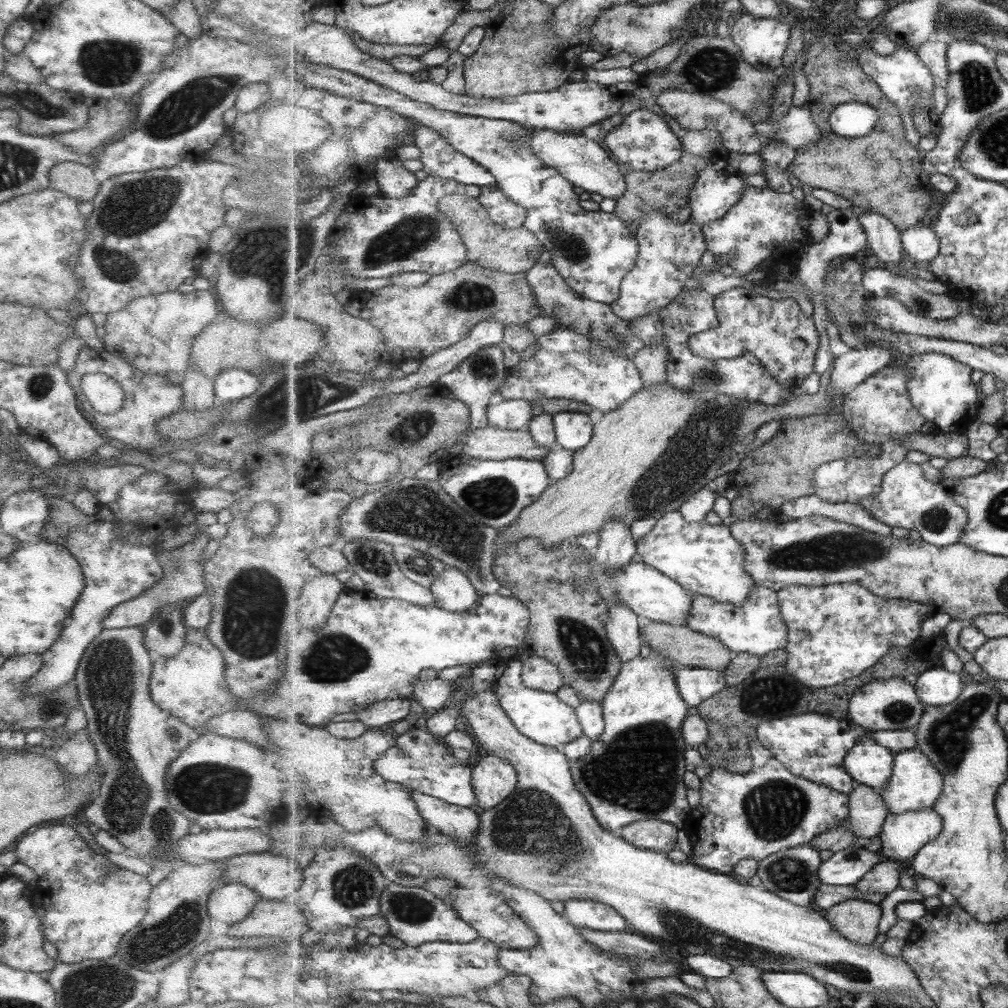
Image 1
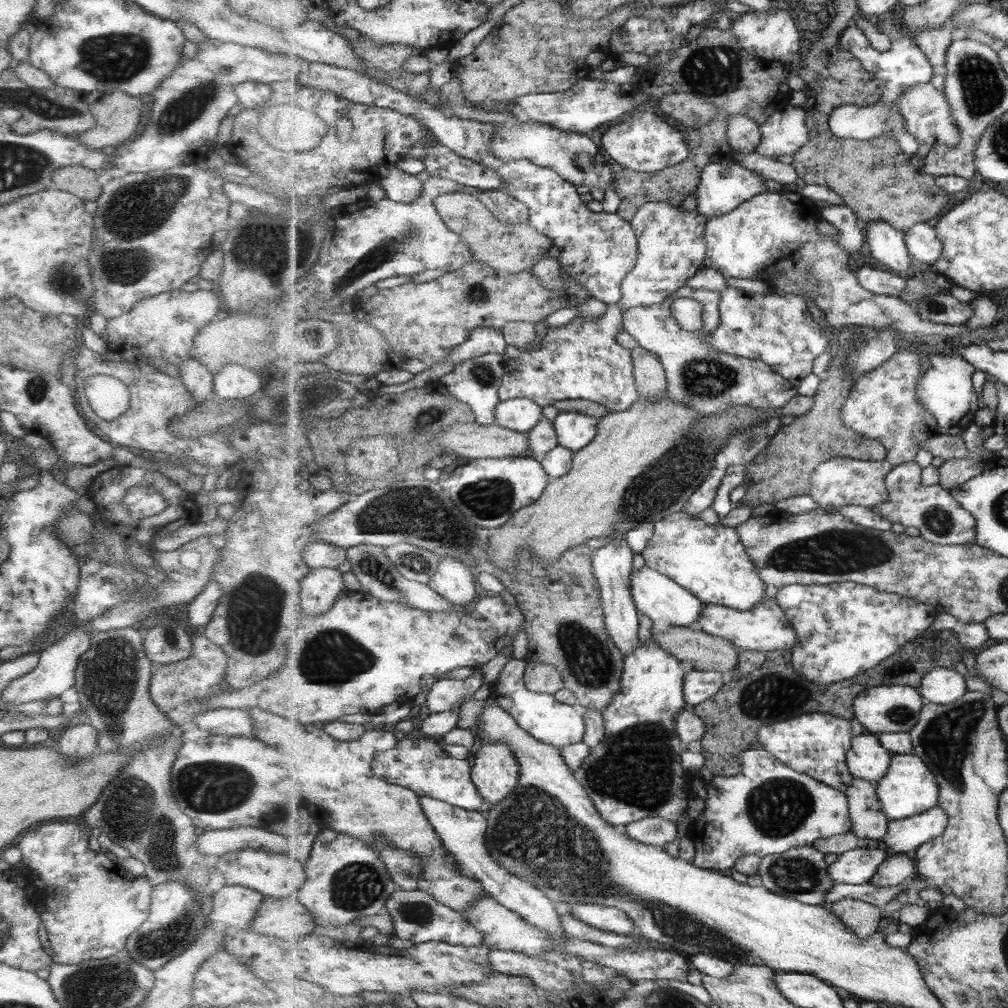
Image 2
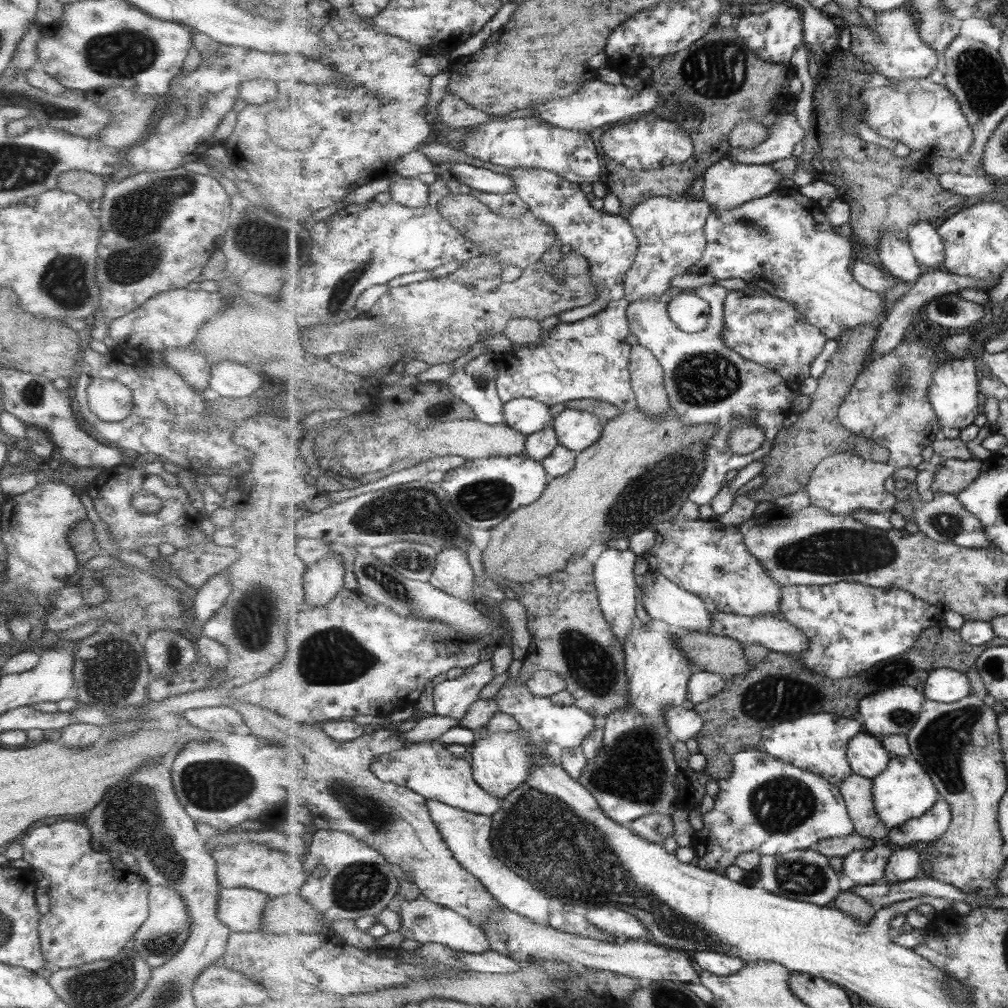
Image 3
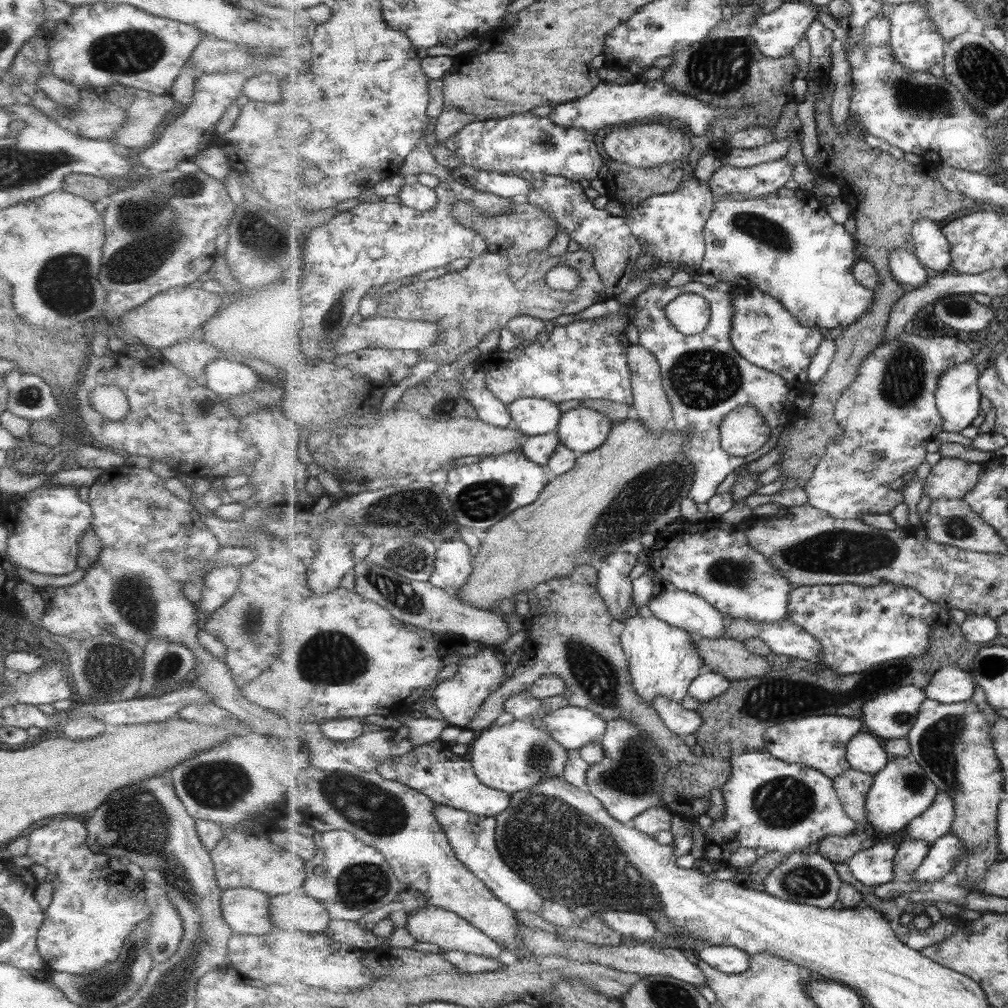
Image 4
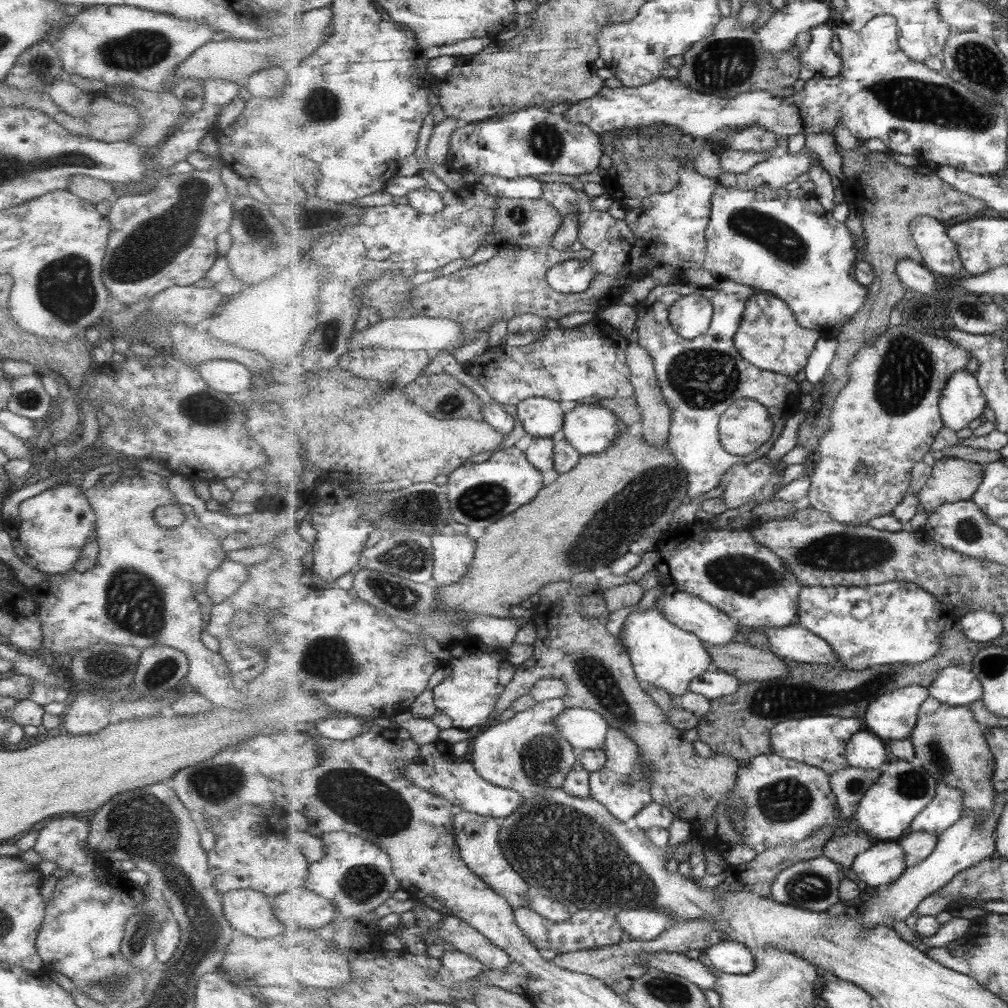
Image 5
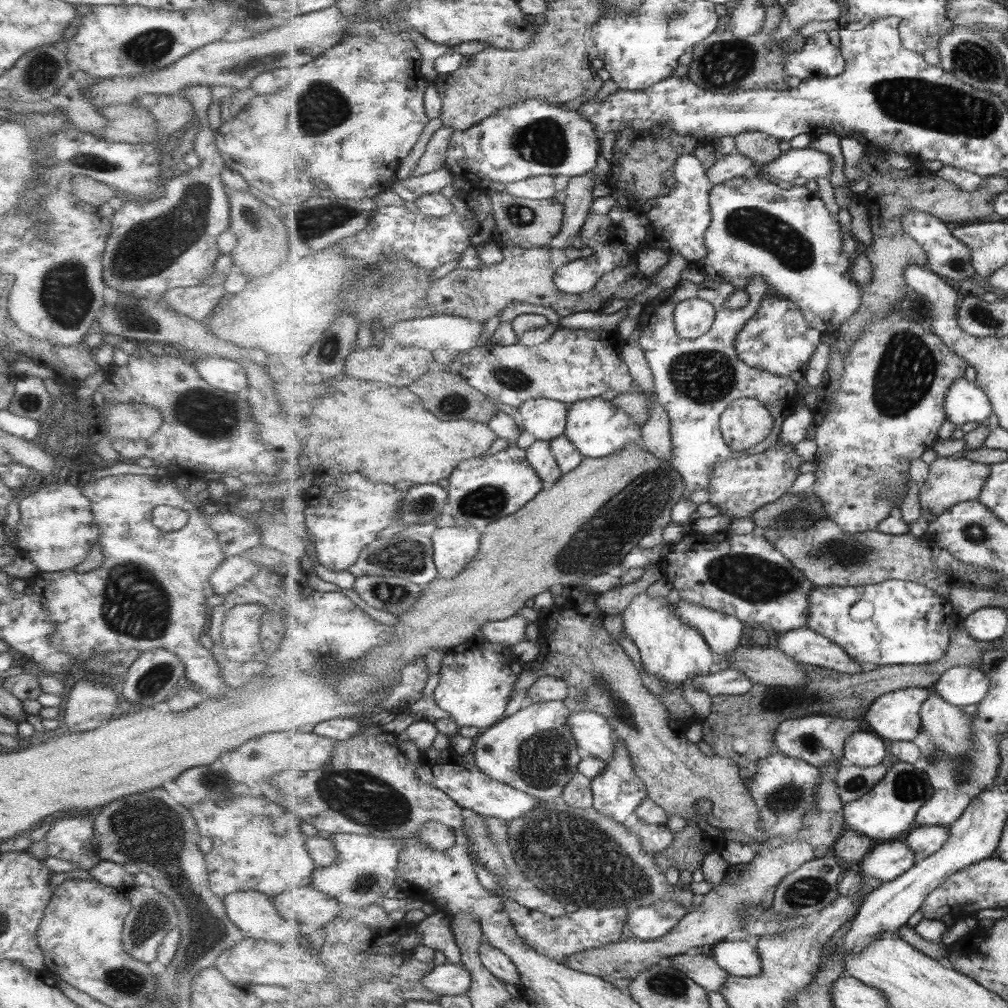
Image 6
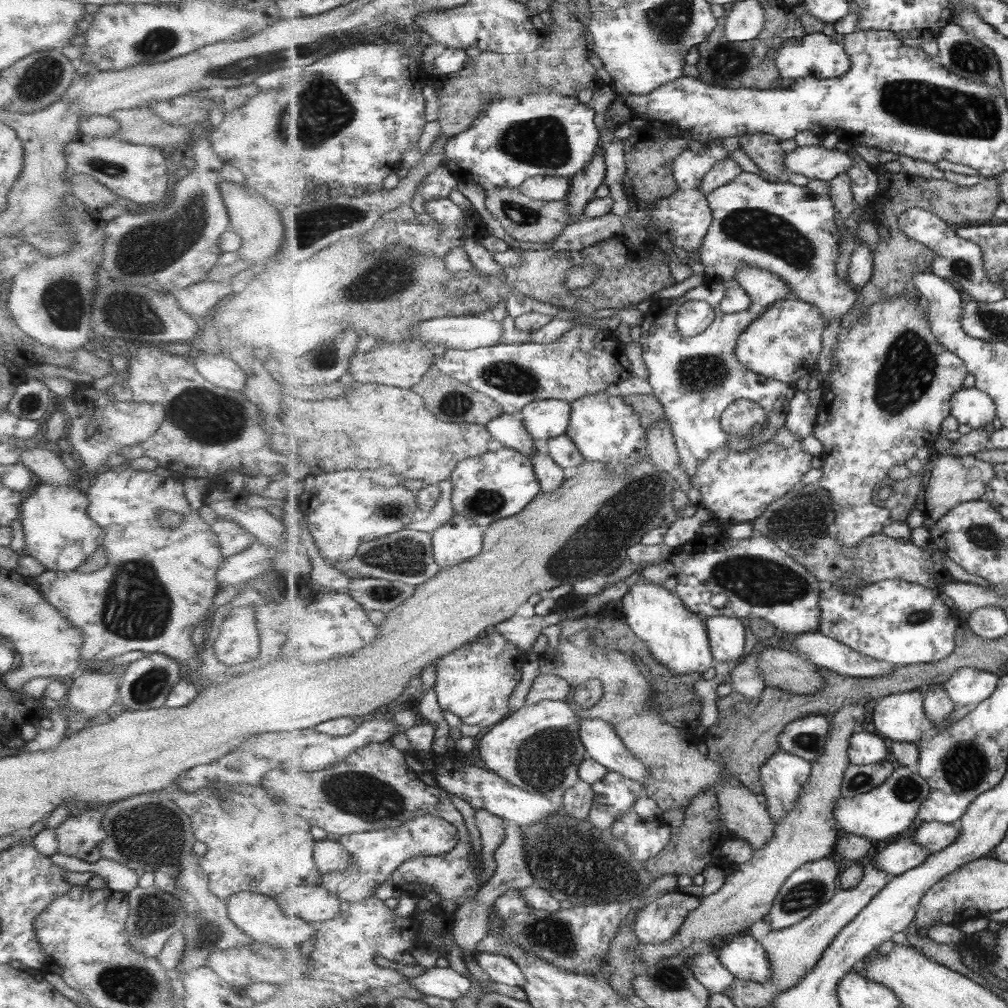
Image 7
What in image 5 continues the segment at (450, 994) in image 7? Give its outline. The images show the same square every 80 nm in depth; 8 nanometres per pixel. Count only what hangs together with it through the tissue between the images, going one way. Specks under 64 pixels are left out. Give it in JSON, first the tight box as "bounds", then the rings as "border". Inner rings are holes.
{"bounds":[436,951,490,987],"border":[[[445,951],[442,956],[443,968],[436,979],[444,985],[452,987],[457,983],[467,982],[474,976],[488,971],[490,966],[481,960],[459,951]]]}

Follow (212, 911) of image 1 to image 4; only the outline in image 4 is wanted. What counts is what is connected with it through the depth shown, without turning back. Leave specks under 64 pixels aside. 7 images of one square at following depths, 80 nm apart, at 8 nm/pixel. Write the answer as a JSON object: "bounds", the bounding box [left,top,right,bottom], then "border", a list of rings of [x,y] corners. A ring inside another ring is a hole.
{"bounds":[221,888,273,934],"border":[[[230,888],[221,891],[221,918],[235,934],[268,933],[273,929],[268,917],[269,898],[264,892],[252,888]]]}

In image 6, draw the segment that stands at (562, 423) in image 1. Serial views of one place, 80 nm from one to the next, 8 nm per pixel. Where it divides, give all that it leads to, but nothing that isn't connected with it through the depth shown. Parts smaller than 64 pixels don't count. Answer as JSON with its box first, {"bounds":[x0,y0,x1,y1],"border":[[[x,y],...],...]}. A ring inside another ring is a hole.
{"bounds":[564,397,644,458],"border":[[[599,397],[572,403],[571,408],[568,410],[568,423],[564,434],[585,457],[591,458],[603,458],[612,455],[628,444],[637,443],[643,447],[644,442],[642,425],[637,424],[628,414],[616,408],[611,400],[605,401]]]}

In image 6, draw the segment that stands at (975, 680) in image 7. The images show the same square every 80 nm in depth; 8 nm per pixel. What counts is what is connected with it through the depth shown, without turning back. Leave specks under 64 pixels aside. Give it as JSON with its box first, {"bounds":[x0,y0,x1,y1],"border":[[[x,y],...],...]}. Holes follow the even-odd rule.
{"bounds":[931,667,990,706],"border":[[[955,667],[941,675],[931,688],[955,706],[978,705],[989,692],[990,680],[975,667]]]}

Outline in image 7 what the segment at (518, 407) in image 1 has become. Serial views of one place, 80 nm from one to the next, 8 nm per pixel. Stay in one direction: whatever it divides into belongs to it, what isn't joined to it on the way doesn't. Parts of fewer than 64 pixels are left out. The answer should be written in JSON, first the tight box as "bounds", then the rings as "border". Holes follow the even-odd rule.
{"bounds":[521,400,572,443],"border":[[[536,400],[521,411],[525,428],[539,443],[565,435],[572,414],[572,404],[564,400]]]}

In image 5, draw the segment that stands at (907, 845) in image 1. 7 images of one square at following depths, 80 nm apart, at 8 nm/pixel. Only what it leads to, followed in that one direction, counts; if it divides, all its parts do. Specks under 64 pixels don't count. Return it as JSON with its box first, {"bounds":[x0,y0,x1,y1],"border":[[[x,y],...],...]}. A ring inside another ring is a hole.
{"bounds":[912,780,964,834],"border":[[[937,780],[936,795],[933,802],[912,822],[912,832],[941,834],[962,818],[964,811],[964,792]]]}

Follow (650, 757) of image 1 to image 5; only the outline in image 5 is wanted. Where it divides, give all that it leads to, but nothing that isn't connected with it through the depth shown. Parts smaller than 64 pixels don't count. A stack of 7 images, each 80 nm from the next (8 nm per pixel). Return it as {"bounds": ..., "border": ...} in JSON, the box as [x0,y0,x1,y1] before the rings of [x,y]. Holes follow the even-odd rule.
{"bounds":[590,605,713,823],"border":[[[655,605],[646,610],[638,610],[637,606],[634,606],[633,612],[627,616],[622,626],[620,638],[628,648],[637,678],[642,682],[642,686],[646,684],[645,690],[647,686],[658,686],[679,698],[689,692],[692,680],[704,675],[711,663],[713,664],[706,643],[699,636],[685,632],[667,620],[665,614]],[[611,727],[609,730],[604,751],[608,758],[605,766],[597,772],[590,773],[591,797],[602,802],[613,816],[625,823],[629,818],[636,818],[654,801],[650,779],[652,774],[646,760],[642,757],[644,754],[641,748],[627,736],[627,732],[619,728]]]}

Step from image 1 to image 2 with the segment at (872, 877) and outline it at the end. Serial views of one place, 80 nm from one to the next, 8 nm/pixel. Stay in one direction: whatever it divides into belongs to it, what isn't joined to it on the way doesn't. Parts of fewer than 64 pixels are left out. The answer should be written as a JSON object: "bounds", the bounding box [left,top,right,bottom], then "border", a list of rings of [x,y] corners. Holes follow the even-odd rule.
{"bounds":[873,854,917,886],"border":[[[895,854],[887,857],[877,870],[877,876],[873,876],[873,886],[899,886],[912,880],[917,873],[917,865],[914,854]]]}

